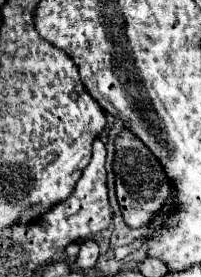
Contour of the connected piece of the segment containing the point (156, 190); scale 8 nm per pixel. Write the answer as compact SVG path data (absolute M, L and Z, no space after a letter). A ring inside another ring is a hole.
M124 128L116 136L116 154L114 154L114 174L116 174L116 196L124 222L130 228L148 226L148 222L160 212L162 204L170 200L170 184L154 154L128 130Z

